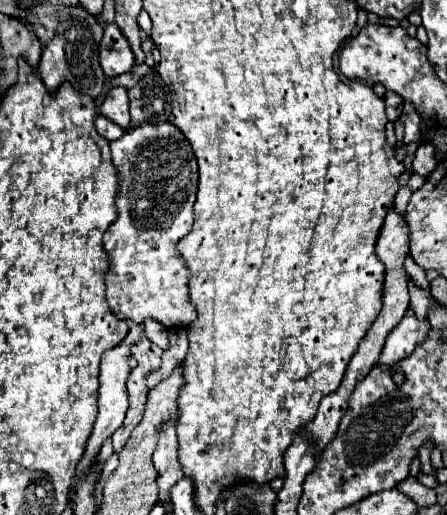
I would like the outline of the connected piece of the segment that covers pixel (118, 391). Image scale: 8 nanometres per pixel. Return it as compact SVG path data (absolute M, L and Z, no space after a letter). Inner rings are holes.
M123 319L123 321L129 323L129 335L123 339L121 345L117 345L117 347L111 349L111 351L107 351L107 355L103 355L103 359L101 359L101 375L99 375L99 415L97 415L93 433L91 433L91 437L89 437L89 441L87 441L85 455L83 455L83 459L79 461L79 465L77 465L77 477L75 477L75 481L81 477L83 471L89 469L89 465L91 465L93 457L99 453L103 441L109 439L109 437L121 427L121 423L123 423L123 419L125 419L125 411L127 411L127 389L125 389L125 383L127 383L129 373L131 373L131 367L129 367L129 361L127 361L127 359L131 357L131 347L141 341L141 331L143 331L143 327L137 325L137 323L131 323L131 319Z

